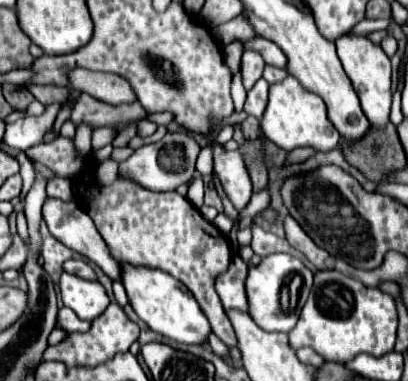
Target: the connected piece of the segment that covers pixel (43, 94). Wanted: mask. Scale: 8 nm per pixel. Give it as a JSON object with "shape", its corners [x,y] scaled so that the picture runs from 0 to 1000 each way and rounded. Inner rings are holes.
{"shape":[[[132,223],[123,228],[93,228],[88,234],[74,234],[74,244],[108,276],[127,276],[127,270],[157,270],[167,260],[167,234],[137,234]]]}

